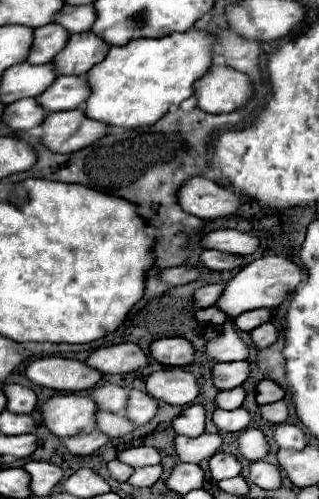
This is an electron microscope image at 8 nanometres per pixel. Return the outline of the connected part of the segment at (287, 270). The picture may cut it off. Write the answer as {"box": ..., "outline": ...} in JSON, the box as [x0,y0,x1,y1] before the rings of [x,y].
{"box":[217,257,303,319],"outline":[[[261,257],[261,259],[255,259],[253,263],[245,265],[227,283],[221,299],[217,301],[217,307],[223,309],[231,319],[235,319],[237,315],[241,315],[245,311],[251,311],[251,309],[279,307],[287,299],[287,295],[297,289],[297,283],[301,283],[301,279],[303,279],[303,271],[293,261],[289,261],[285,257]]]}

